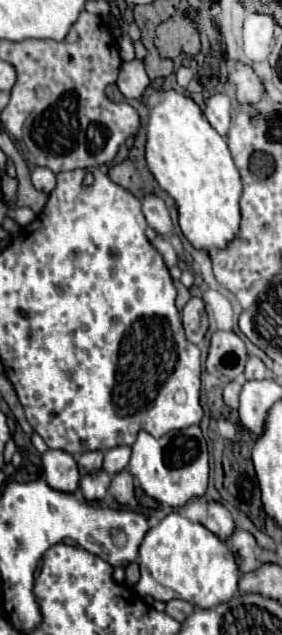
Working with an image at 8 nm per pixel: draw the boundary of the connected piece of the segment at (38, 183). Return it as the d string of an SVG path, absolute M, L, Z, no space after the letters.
M35 168L31 172L31 182L33 182L33 186L37 190L41 190L45 194L49 194L55 188L55 184L57 184L55 182L55 174L49 168Z

